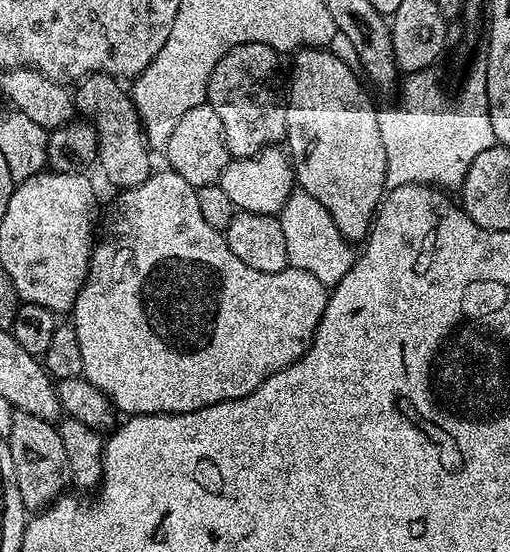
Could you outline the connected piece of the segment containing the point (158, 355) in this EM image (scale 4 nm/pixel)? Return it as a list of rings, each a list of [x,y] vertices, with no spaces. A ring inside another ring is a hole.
[[[170,170],[152,171],[151,177],[145,182],[141,182],[141,186],[136,188],[125,188],[118,193],[119,197],[111,204],[111,213],[107,216],[107,229],[102,229],[101,239],[91,250],[91,265],[87,271],[85,282],[81,286],[81,290],[77,294],[77,302],[73,309],[73,327],[77,330],[77,339],[81,341],[81,366],[83,367],[82,377],[88,380],[93,386],[97,386],[97,390],[101,390],[107,395],[107,399],[120,413],[130,414],[131,416],[162,416],[164,414],[174,414],[177,412],[192,412],[193,410],[201,410],[205,406],[213,406],[217,402],[229,402],[237,398],[245,398],[249,394],[253,394],[253,390],[257,390],[257,386],[261,386],[261,382],[265,382],[265,378],[269,378],[273,374],[277,374],[281,370],[285,370],[293,362],[297,362],[304,354],[307,348],[313,342],[317,326],[321,322],[321,318],[325,314],[325,306],[327,305],[327,297],[329,295],[328,285],[317,282],[317,278],[313,278],[313,274],[305,274],[305,270],[297,270],[296,268],[287,267],[280,272],[273,274],[265,274],[261,270],[253,270],[253,266],[245,266],[245,262],[241,262],[241,258],[237,258],[237,254],[233,254],[233,250],[229,250],[226,235],[217,230],[213,230],[213,226],[209,226],[209,222],[205,222],[205,218],[201,215],[201,205],[197,202],[197,189],[192,184],[185,182],[185,178],[181,178],[181,174]]]

